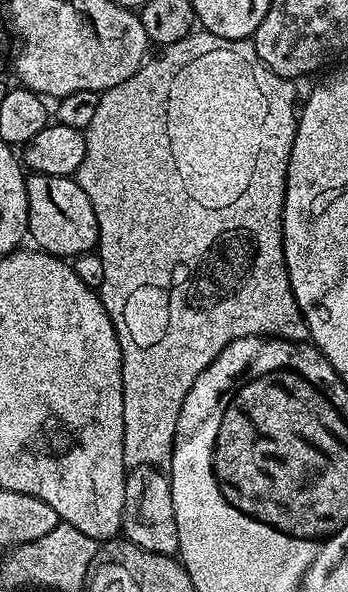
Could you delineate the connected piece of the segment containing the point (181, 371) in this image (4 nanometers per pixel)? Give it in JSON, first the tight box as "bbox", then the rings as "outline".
{"bbox":[75,30,309,469],"outline":[[[197,30],[179,42],[164,45],[158,52],[161,52],[158,56],[150,55],[141,68],[131,74],[131,78],[127,78],[127,82],[119,82],[119,86],[100,93],[95,118],[91,118],[88,128],[84,129],[85,153],[75,179],[83,194],[91,198],[95,222],[99,222],[99,238],[95,249],[103,262],[103,286],[99,289],[99,295],[115,326],[121,347],[125,463],[129,468],[145,464],[149,468],[164,469],[173,453],[175,426],[179,422],[183,398],[187,398],[187,390],[191,390],[195,378],[199,378],[199,374],[203,374],[203,370],[215,362],[217,355],[231,342],[248,336],[279,336],[282,340],[308,341],[309,323],[303,318],[299,302],[295,302],[295,294],[291,290],[281,229],[287,166],[299,115],[295,107],[298,100],[297,92],[293,89],[294,81],[272,72],[259,58],[252,39],[228,40]]]}

